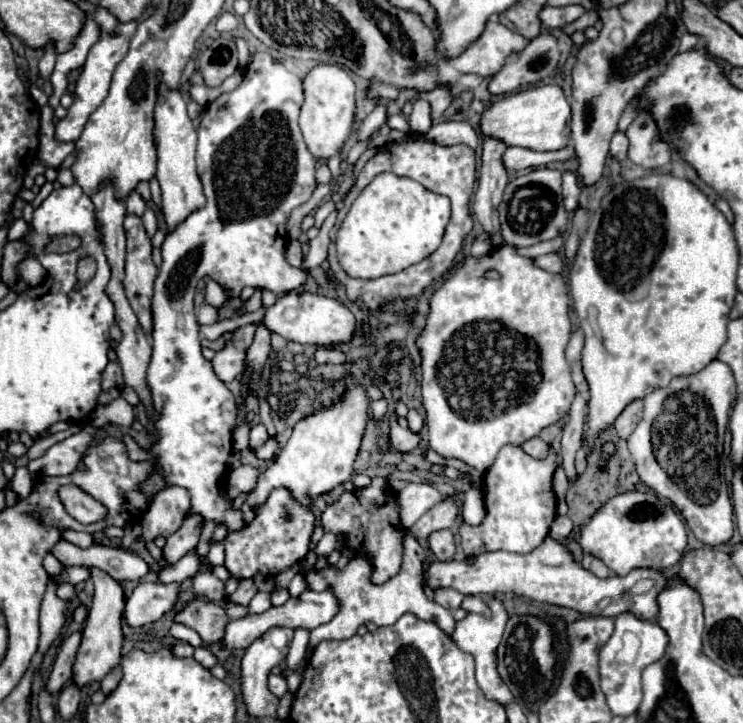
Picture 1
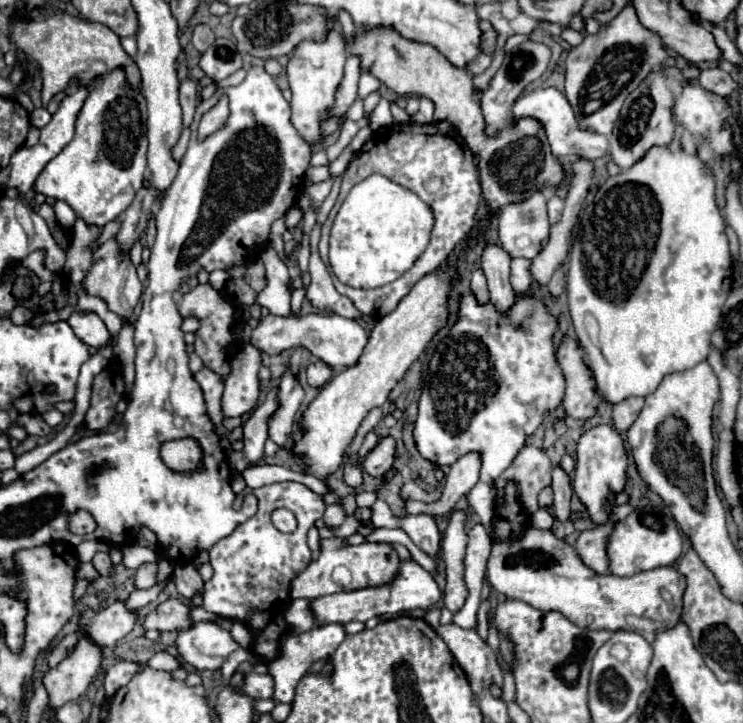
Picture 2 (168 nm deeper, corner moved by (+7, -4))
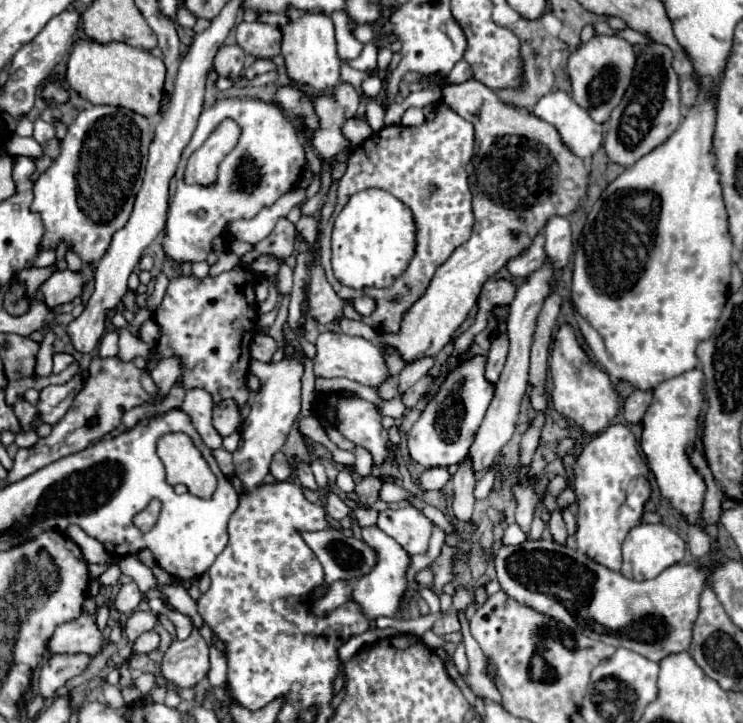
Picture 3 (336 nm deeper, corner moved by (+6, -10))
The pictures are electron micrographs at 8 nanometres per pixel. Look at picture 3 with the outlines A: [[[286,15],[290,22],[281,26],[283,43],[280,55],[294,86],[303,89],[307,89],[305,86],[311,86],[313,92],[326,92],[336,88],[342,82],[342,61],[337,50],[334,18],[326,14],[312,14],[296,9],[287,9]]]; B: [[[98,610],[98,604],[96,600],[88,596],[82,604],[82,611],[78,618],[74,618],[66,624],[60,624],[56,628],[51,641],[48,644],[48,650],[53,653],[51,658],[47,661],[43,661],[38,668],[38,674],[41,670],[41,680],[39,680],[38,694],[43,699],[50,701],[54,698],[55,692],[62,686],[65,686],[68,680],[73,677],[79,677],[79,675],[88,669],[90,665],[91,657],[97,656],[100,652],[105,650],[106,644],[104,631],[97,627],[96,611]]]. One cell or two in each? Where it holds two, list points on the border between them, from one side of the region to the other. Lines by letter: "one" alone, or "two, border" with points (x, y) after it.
A: one
B: two, border (53, 653), (79, 652), (86, 653), (90, 657)

